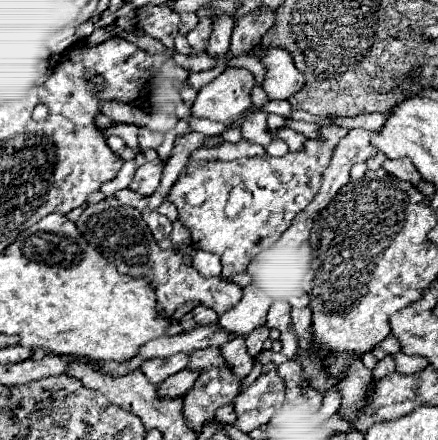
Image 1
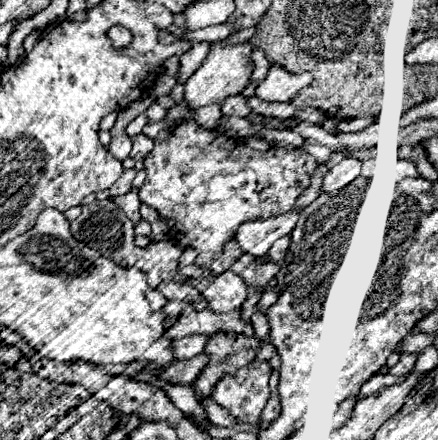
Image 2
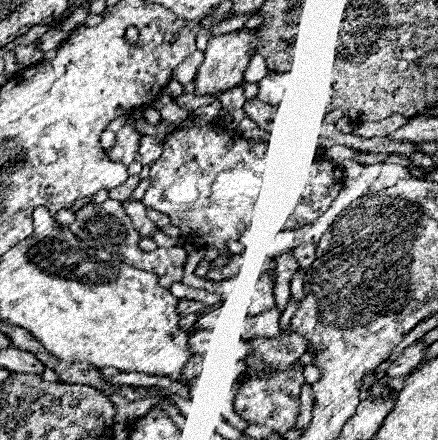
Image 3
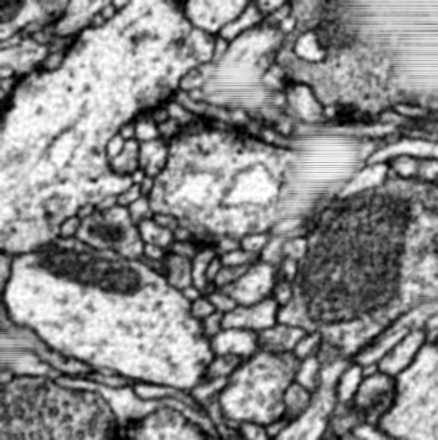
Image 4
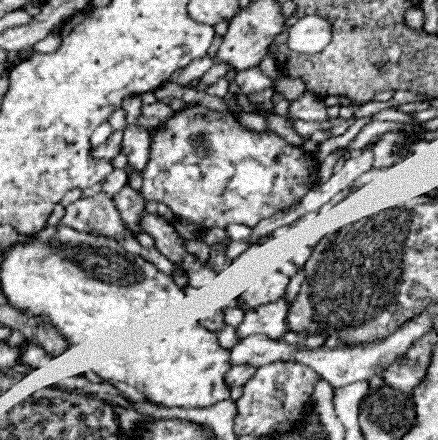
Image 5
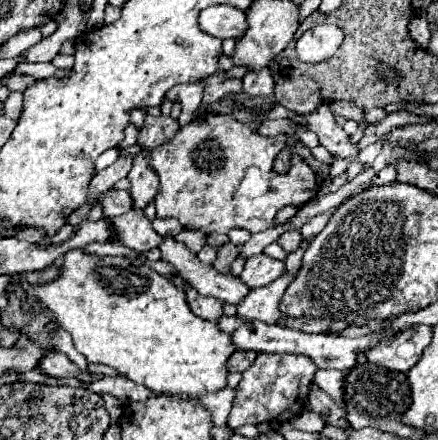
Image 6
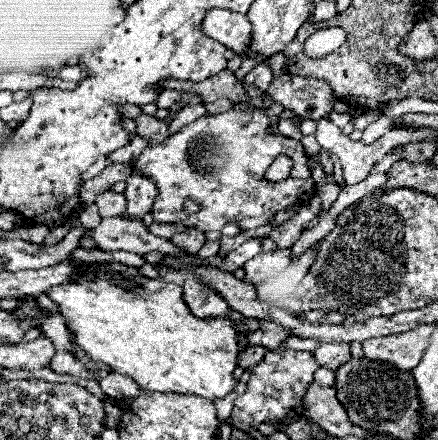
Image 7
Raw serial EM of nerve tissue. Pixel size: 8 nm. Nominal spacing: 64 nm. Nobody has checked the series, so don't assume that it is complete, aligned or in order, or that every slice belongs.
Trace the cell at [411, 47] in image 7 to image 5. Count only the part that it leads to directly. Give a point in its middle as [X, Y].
[414, 16]

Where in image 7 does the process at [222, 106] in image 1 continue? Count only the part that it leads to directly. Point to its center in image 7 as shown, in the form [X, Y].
[276, 17]

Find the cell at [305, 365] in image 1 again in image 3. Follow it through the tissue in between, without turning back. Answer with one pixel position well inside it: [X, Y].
[385, 267]

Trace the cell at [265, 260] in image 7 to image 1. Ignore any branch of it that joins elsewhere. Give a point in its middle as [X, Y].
[251, 312]

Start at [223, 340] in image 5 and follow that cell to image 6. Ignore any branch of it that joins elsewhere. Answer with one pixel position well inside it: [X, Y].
[228, 325]

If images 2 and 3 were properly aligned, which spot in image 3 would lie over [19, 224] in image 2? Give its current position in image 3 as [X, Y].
[14, 222]

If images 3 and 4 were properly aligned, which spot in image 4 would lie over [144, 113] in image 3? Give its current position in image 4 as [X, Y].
[152, 116]

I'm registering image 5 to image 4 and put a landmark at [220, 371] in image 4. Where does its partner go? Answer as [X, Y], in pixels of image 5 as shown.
[228, 384]

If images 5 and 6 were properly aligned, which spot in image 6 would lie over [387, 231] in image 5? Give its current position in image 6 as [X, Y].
[384, 225]

